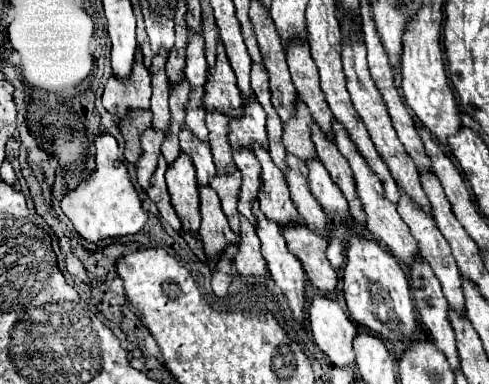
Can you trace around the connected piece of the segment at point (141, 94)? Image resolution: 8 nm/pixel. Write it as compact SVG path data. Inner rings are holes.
M137 47L131 75L125 81L121 81L115 77L115 73L111 73L111 77L107 79L103 91L103 107L115 117L123 117L129 109L149 109L149 97L151 77L147 67L143 65L143 53Z

